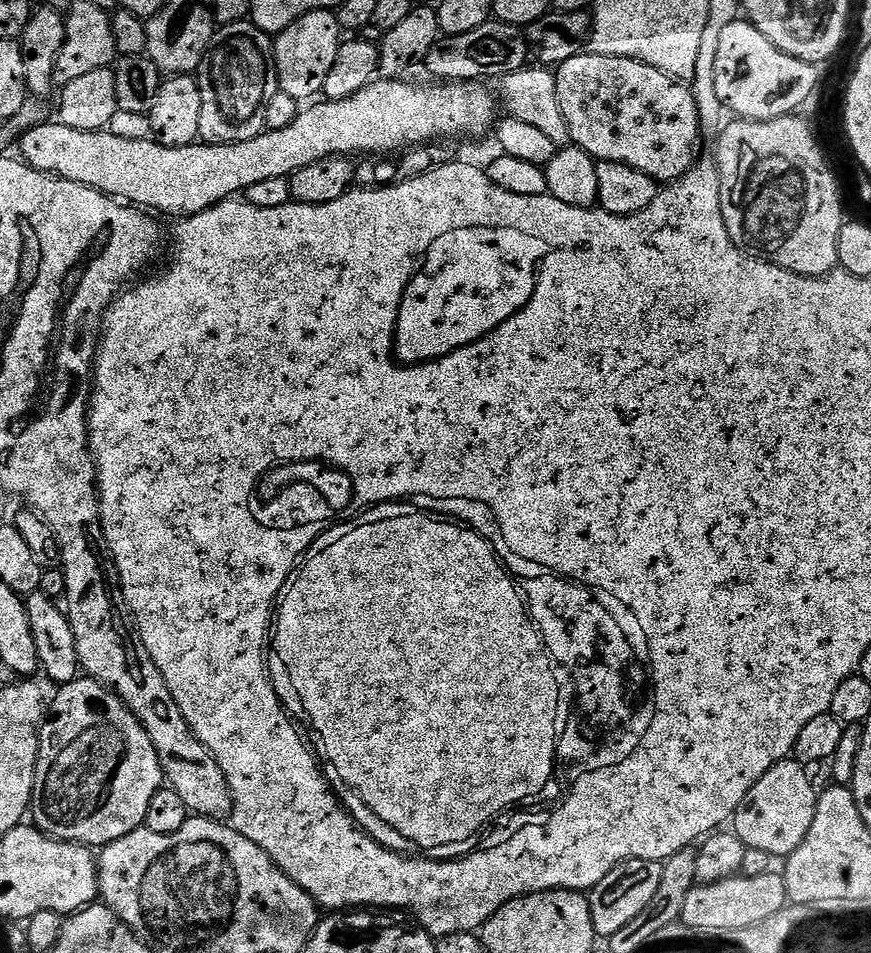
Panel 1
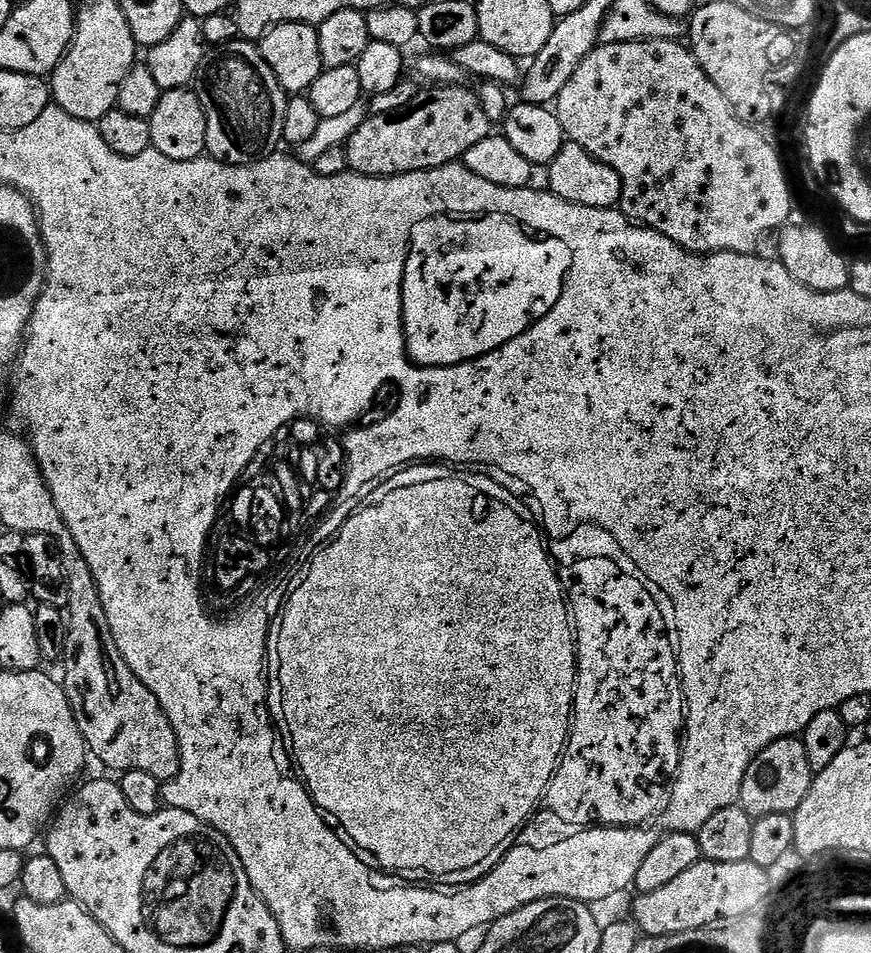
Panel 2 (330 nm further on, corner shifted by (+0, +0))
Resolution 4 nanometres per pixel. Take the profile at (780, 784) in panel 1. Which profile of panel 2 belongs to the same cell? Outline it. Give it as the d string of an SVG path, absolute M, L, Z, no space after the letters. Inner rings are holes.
M787 736L778 742L768 744L766 750L750 762L750 770L746 770L746 778L742 778L742 790L738 794L738 803L746 814L753 818L766 814L786 814L792 816L802 806L802 798L812 785L813 772L810 761L806 758L806 746L803 739Z

